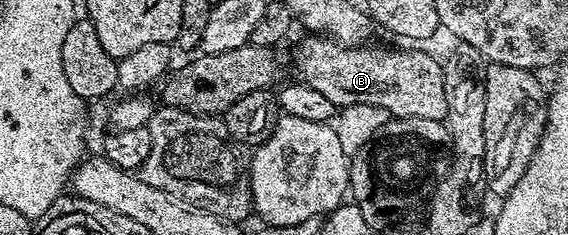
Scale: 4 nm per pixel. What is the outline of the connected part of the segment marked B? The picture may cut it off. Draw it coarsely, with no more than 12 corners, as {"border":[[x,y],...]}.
{"border":[[307,36],[298,81],[336,108],[444,121],[440,59]]}

